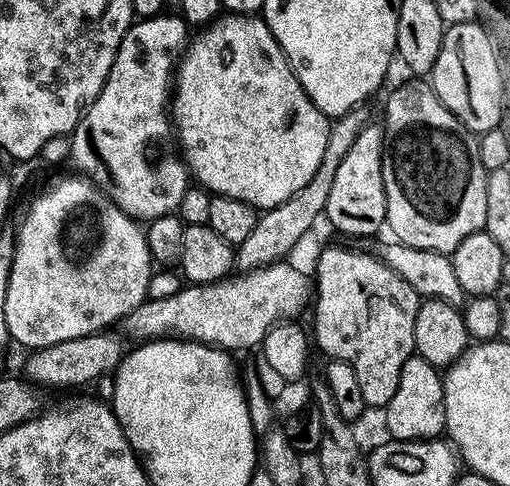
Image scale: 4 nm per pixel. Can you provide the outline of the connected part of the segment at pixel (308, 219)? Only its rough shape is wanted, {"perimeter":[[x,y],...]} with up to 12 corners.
{"perimeter":[[361,107],[330,124],[311,183],[258,216],[238,270],[278,264],[325,212],[335,171],[367,127]]}

